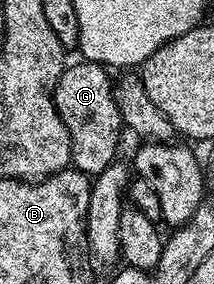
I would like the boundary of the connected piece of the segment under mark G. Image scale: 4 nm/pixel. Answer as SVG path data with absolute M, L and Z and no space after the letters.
M77 60L74 66L73 63L66 65L65 71L62 72L55 84L55 92L53 93L55 108L59 112L63 124L67 124L67 132L71 136L72 165L90 176L96 176L103 172L114 162L119 154L117 153L117 145L121 142L121 134L123 135L123 123L117 107L115 82L112 77L109 79L109 74L110 71L97 62Z

